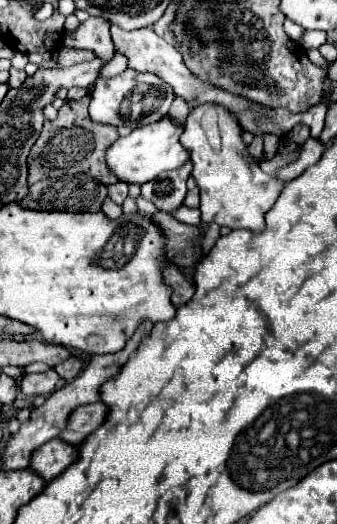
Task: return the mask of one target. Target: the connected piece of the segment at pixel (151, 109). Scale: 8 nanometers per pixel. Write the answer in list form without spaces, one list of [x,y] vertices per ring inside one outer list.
[[[131,68],[113,78],[99,78],[89,96],[91,96],[89,116],[93,118],[93,122],[111,124],[111,126],[131,126],[131,128],[147,126],[163,118],[169,112],[171,102],[175,98],[171,86],[161,82],[161,78]]]

